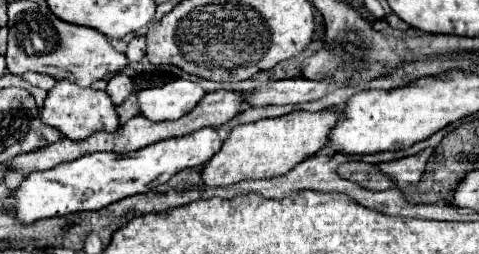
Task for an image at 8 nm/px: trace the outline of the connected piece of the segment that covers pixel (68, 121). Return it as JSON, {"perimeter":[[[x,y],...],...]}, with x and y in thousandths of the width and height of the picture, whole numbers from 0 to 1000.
{"perimeter":[[[121,319],[104,358],[92,398],[92,421],[84,429],[84,469],[100,500],[121,508],[134,539],[154,547],[154,555],[175,555],[200,516],[242,516],[251,500],[246,453],[238,413],[230,406],[230,382],[217,358],[196,358],[196,350],[171,350],[159,327],[146,319]]]}

